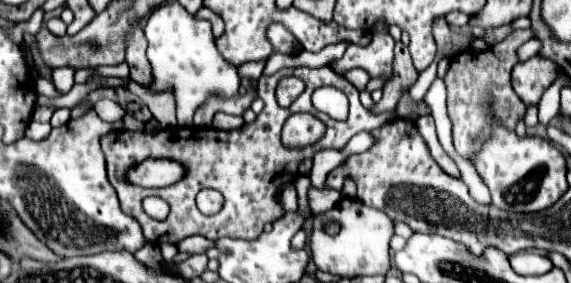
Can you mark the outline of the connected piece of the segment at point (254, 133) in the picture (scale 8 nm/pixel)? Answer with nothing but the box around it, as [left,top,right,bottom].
[101,67,369,245]

